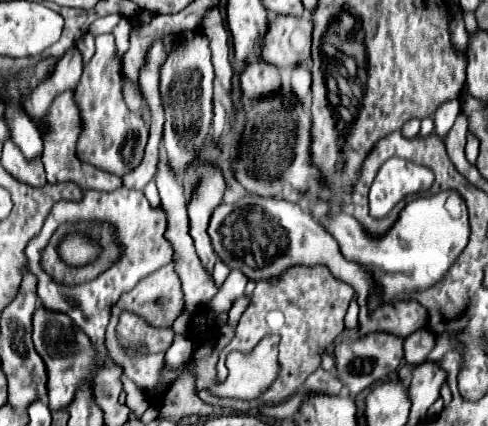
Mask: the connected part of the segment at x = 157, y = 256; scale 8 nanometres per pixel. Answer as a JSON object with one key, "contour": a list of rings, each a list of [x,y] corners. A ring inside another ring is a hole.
{"contour":[[[121,187],[121,189],[115,189],[111,193],[87,191],[83,195],[83,199],[77,201],[77,203],[59,201],[53,207],[51,215],[47,217],[41,233],[37,237],[33,237],[29,241],[29,245],[25,247],[27,267],[37,277],[37,295],[39,295],[43,307],[67,313],[71,317],[71,321],[75,323],[75,327],[81,329],[83,333],[87,333],[89,341],[95,345],[95,351],[97,351],[93,367],[101,367],[107,359],[105,329],[107,329],[107,323],[109,323],[109,311],[111,311],[113,303],[117,303],[117,299],[123,293],[131,291],[143,277],[147,277],[149,273],[153,273],[153,271],[157,271],[163,265],[173,261],[173,245],[165,239],[165,231],[167,231],[165,209],[163,207],[155,209],[155,207],[149,205],[149,201],[145,199],[143,193],[129,191],[129,189]],[[83,217],[87,217],[87,219],[83,219]],[[73,221],[109,221],[109,223],[113,223],[121,243],[125,245],[125,253],[123,253],[123,257],[117,265],[113,265],[109,271],[105,271],[97,279],[83,283],[83,285],[67,287],[67,285],[53,283],[47,277],[47,273],[41,269],[39,259],[41,259],[41,249],[47,245],[51,233],[59,227],[59,223],[73,223]]]}

